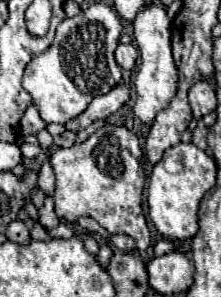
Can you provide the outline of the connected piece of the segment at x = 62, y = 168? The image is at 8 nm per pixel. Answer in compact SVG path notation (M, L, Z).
M103 126L87 140L71 148L57 148L51 154L51 166L55 170L55 214L67 222L75 222L81 216L97 220L111 234L127 234L135 240L139 252L151 246L149 228L141 210L145 168L139 138L125 126Z

